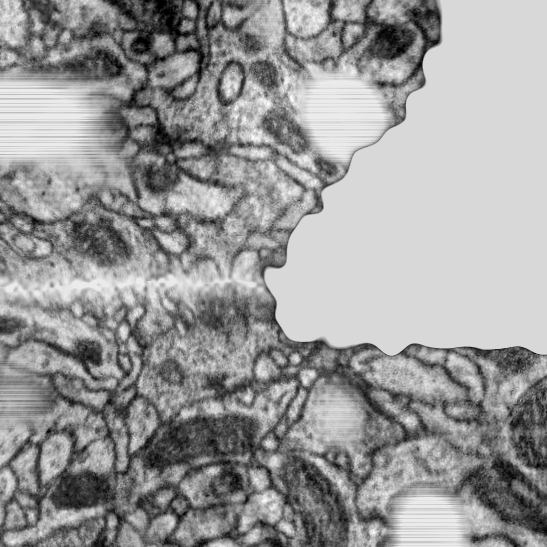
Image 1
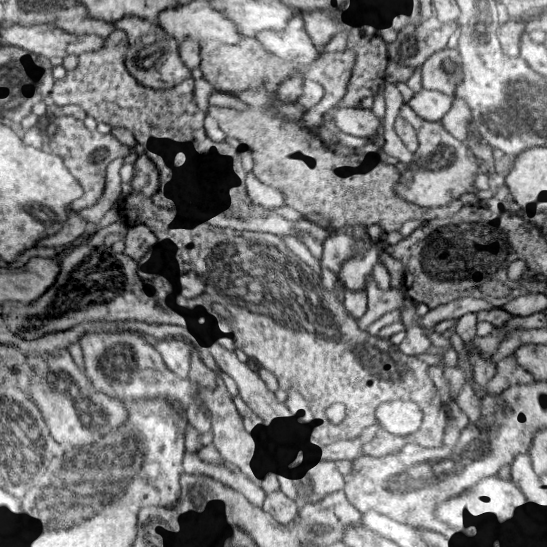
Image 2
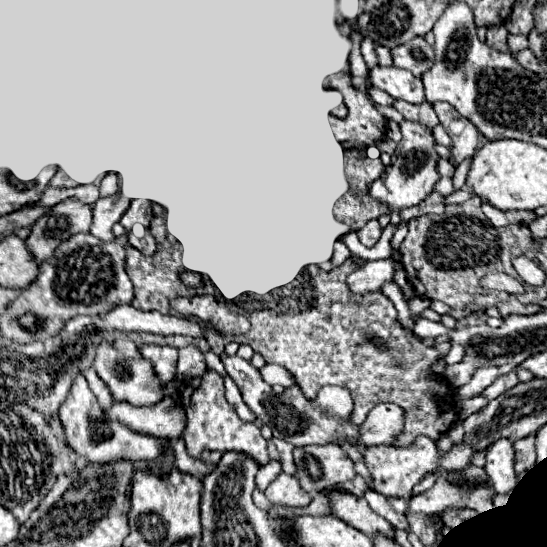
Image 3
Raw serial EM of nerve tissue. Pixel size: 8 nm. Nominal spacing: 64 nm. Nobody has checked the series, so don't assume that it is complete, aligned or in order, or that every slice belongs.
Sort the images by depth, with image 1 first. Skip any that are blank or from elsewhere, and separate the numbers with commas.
1, 3, 2

